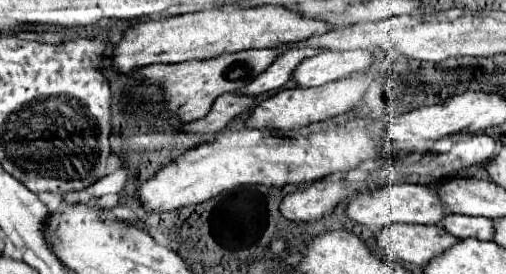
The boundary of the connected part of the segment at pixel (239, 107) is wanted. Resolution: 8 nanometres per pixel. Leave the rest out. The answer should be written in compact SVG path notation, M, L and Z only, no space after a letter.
M220 95L210 113L198 121L186 123L186 131L198 131L198 133L216 133L224 129L230 121L240 117L244 111L248 111L254 105L254 97L250 95Z

